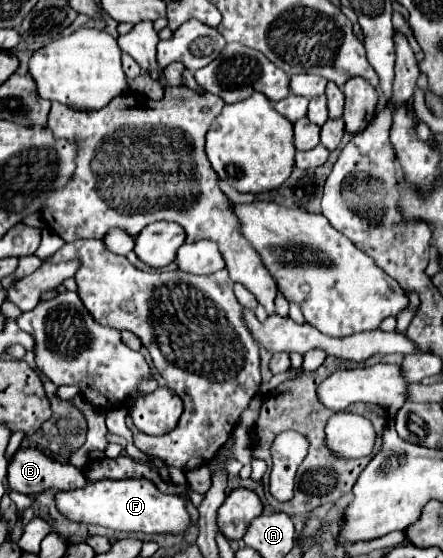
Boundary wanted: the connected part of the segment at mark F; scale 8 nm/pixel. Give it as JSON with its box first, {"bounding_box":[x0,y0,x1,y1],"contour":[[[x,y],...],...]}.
{"bounding_box":[56,479,190,533],"contour":[[[102,479],[86,485],[84,489],[74,489],[74,491],[60,491],[56,495],[56,505],[60,511],[72,519],[72,521],[82,521],[82,523],[94,523],[102,525],[112,531],[126,531],[126,533],[184,533],[190,525],[190,513],[188,513],[188,503],[190,495],[186,493],[184,499],[176,495],[166,495],[158,491],[150,479]]]}

